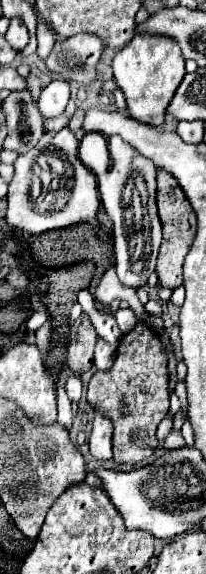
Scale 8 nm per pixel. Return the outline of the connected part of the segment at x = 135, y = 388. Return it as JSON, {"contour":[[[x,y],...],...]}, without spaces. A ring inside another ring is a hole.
{"contour":[[[137,323],[133,331],[123,335],[113,367],[93,373],[87,387],[87,401],[93,407],[101,407],[115,425],[113,461],[117,465],[145,463],[159,449],[157,425],[169,409],[167,383],[167,355],[161,351],[159,335],[143,323]]]}

